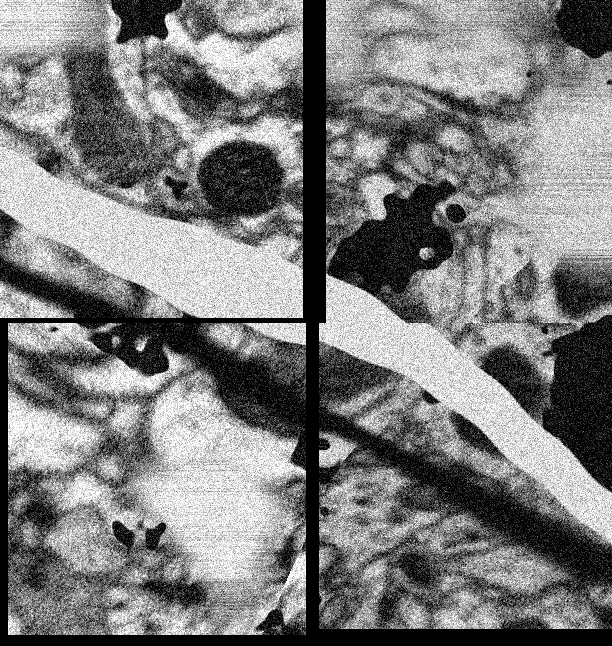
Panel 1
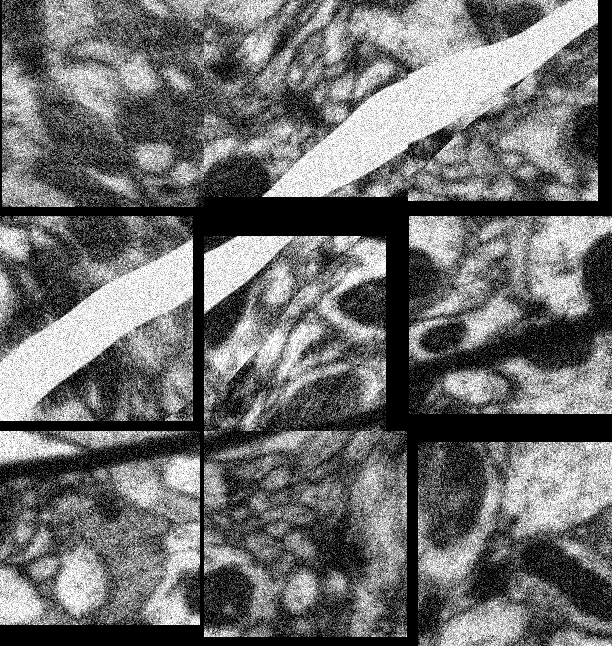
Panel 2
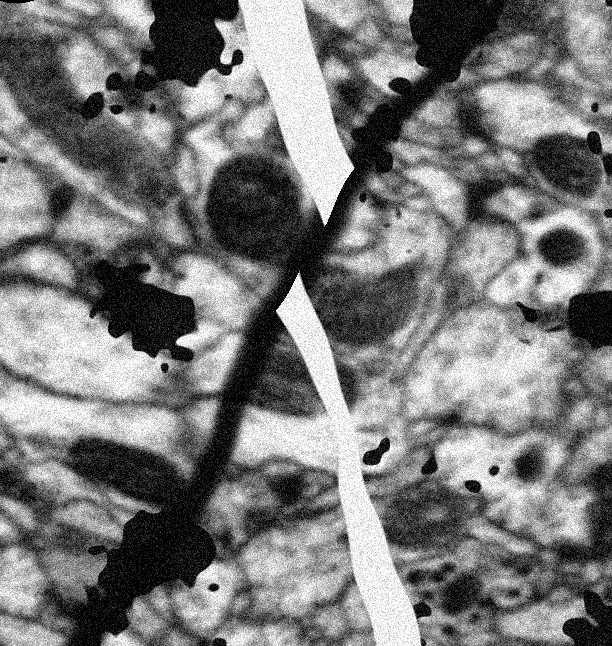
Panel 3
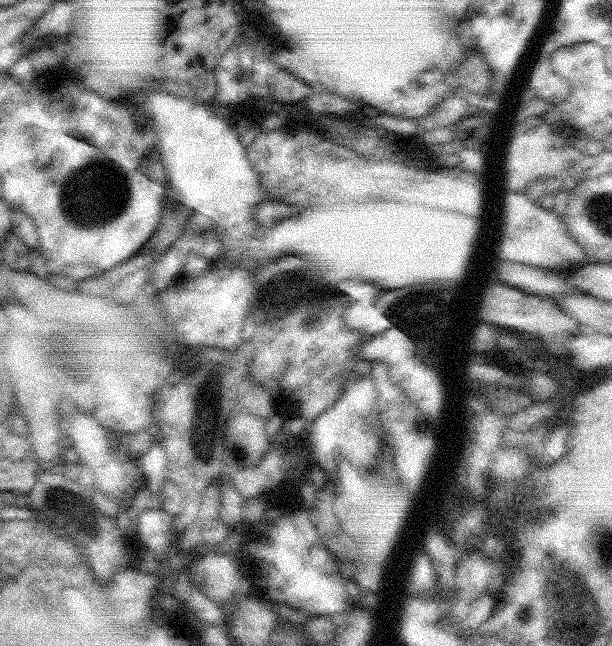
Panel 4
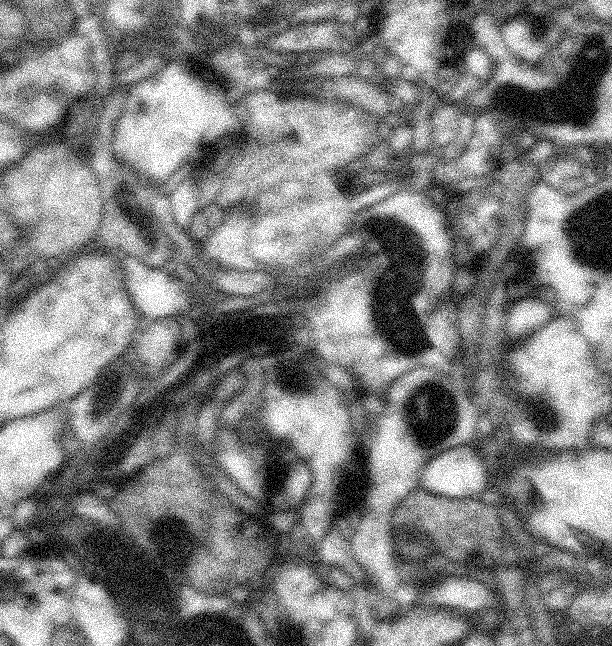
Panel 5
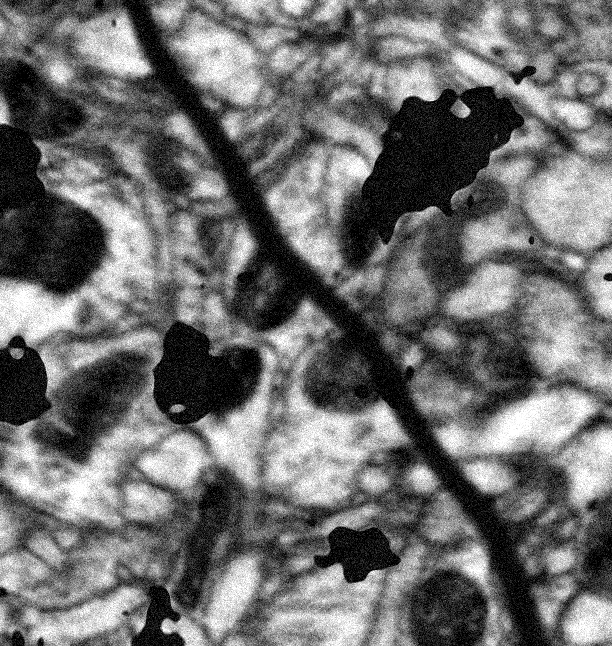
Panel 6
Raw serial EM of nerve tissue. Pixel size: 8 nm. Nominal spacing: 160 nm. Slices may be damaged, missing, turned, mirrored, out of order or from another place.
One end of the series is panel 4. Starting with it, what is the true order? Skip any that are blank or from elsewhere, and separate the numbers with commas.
4, 3, 1, 2, 6, 5

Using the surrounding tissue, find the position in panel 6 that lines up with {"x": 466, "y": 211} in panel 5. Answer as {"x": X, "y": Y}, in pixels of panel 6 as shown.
{"x": 195, "y": 230}

